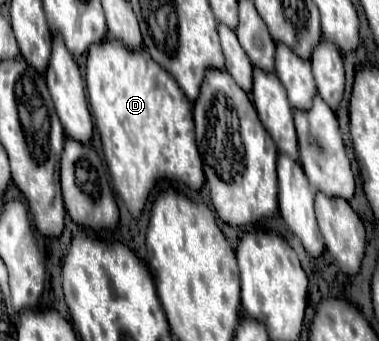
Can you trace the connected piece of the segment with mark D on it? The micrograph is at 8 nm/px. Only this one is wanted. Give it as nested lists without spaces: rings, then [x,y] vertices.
[[[113,39],[95,43],[93,47],[89,47],[89,53],[87,53],[85,81],[87,81],[87,97],[89,97],[91,113],[101,135],[103,155],[105,155],[105,163],[107,163],[113,187],[135,219],[139,219],[143,211],[143,203],[149,197],[149,183],[155,183],[157,179],[179,181],[195,191],[201,189],[205,175],[203,175],[201,157],[195,145],[191,103],[183,95],[175,79],[163,67],[159,67],[145,49],[127,51],[119,41],[113,41]]]

